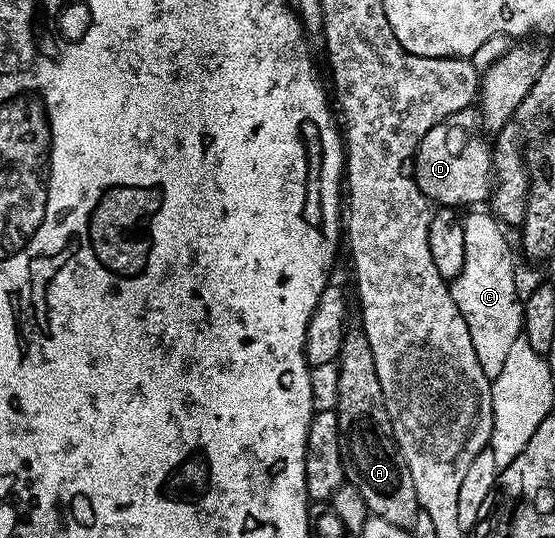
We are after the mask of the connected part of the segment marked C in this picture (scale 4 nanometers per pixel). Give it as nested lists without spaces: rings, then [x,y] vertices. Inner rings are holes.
[[[471,209],[466,212],[468,215],[462,216],[465,229],[465,265],[459,276],[450,280],[449,286],[457,309],[461,309],[461,317],[465,317],[465,325],[469,325],[469,337],[473,337],[473,349],[477,349],[477,361],[481,361],[485,377],[493,380],[497,377],[497,373],[501,373],[513,341],[520,339],[523,334],[523,300],[515,288],[517,263],[516,260],[511,260],[511,243],[506,235],[508,232],[490,210],[479,210],[483,209]]]

